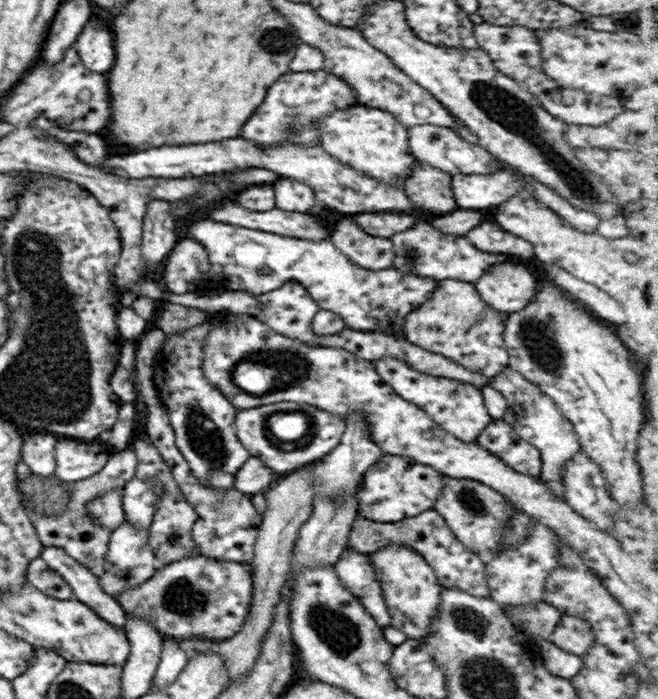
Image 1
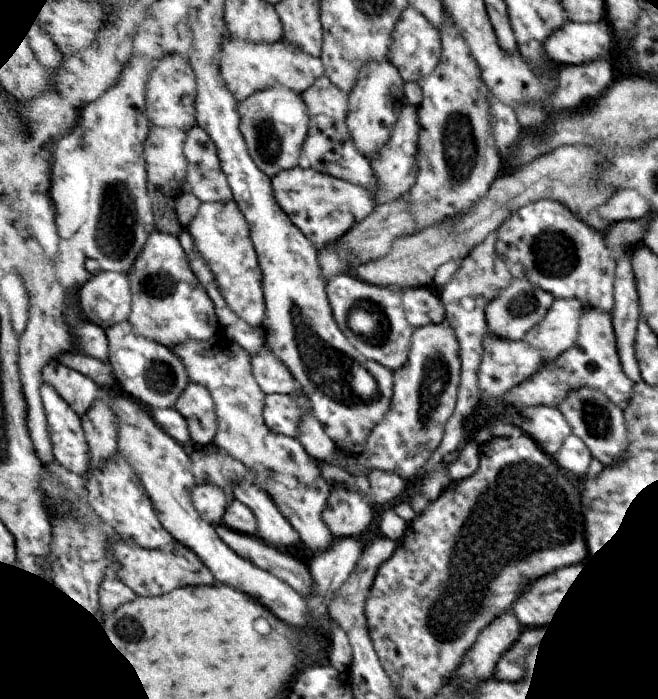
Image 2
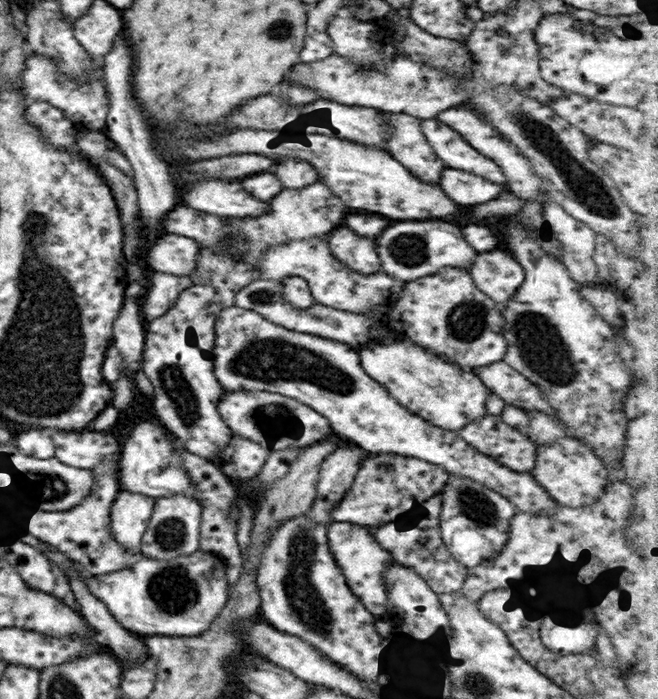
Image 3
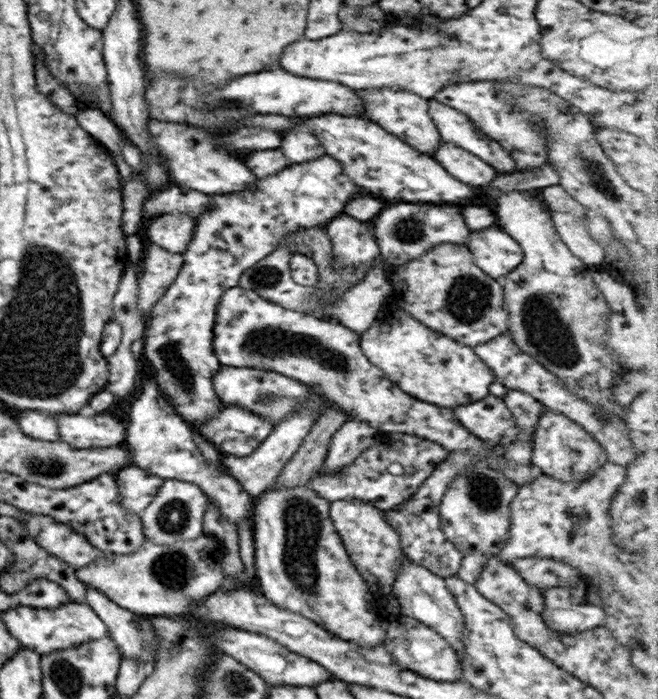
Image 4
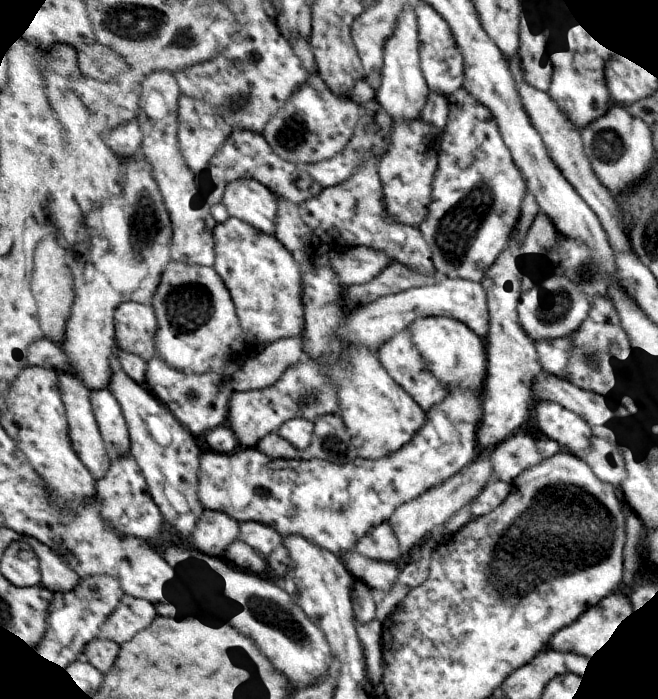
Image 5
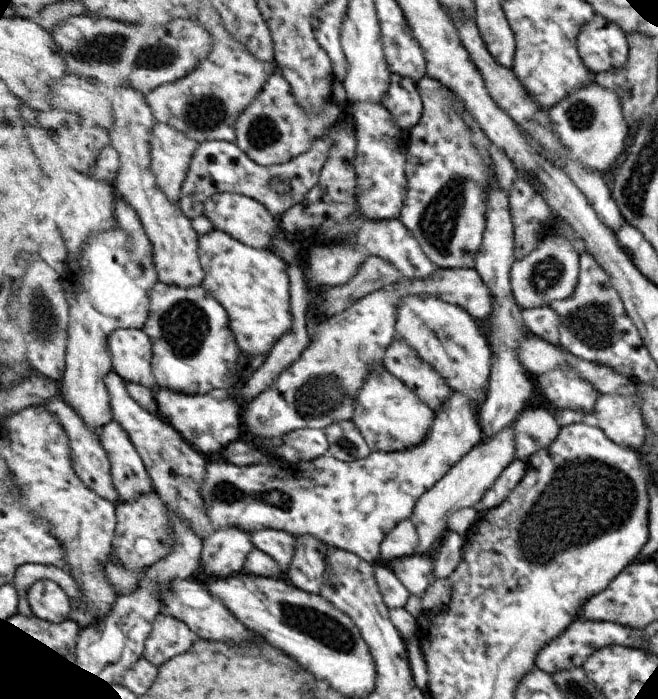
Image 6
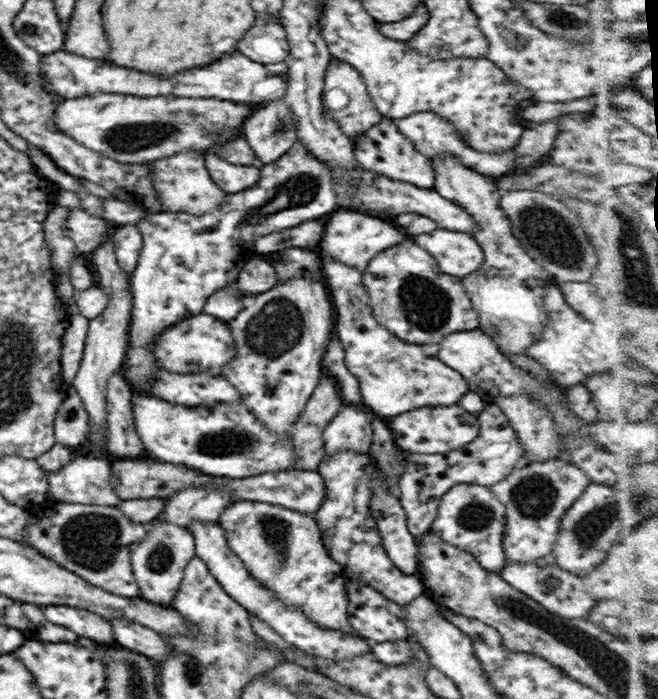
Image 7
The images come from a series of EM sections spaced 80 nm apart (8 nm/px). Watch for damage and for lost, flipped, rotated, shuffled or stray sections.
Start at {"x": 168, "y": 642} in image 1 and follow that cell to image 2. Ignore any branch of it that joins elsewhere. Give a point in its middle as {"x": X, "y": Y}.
{"x": 624, "y": 204}

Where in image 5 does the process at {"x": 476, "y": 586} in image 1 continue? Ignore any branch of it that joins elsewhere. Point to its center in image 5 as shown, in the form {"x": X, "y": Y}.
{"x": 244, "y": 152}

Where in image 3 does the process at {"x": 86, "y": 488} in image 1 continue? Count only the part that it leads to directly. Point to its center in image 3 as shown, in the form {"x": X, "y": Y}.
{"x": 85, "y": 533}

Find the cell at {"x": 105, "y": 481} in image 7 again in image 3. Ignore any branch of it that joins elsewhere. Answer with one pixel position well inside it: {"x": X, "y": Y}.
{"x": 75, "y": 449}

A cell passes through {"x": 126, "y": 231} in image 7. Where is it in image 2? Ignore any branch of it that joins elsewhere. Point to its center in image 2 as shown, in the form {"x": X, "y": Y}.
{"x": 346, "y": 513}

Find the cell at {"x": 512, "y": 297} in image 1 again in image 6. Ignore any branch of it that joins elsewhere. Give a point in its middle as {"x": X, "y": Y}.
{"x": 130, "y": 349}

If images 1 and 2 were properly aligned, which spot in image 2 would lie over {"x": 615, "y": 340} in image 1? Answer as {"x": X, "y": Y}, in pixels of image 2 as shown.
{"x": 58, "y": 181}

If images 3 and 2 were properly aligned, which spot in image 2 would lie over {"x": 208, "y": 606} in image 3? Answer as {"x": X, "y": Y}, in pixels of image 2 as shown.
{"x": 537, "y": 219}

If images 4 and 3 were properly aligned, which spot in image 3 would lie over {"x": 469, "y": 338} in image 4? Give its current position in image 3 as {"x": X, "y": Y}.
{"x": 469, "y": 357}

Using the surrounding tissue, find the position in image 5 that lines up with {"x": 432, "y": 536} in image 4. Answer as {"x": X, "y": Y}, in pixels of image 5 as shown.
{"x": 362, "y": 139}

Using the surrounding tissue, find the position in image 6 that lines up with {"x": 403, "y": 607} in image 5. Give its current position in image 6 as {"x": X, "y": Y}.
{"x": 433, "y": 596}

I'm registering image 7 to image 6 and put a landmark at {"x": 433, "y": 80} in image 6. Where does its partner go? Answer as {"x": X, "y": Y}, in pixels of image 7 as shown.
{"x": 359, "y": 651}

